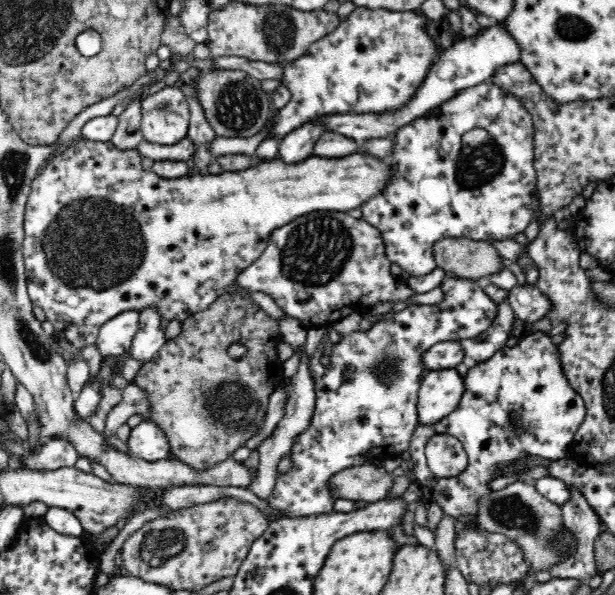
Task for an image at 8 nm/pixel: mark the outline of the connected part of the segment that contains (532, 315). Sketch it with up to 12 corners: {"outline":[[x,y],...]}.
{"outline":[[516,286],[509,304],[526,324],[543,320],[551,304],[537,286]]}

